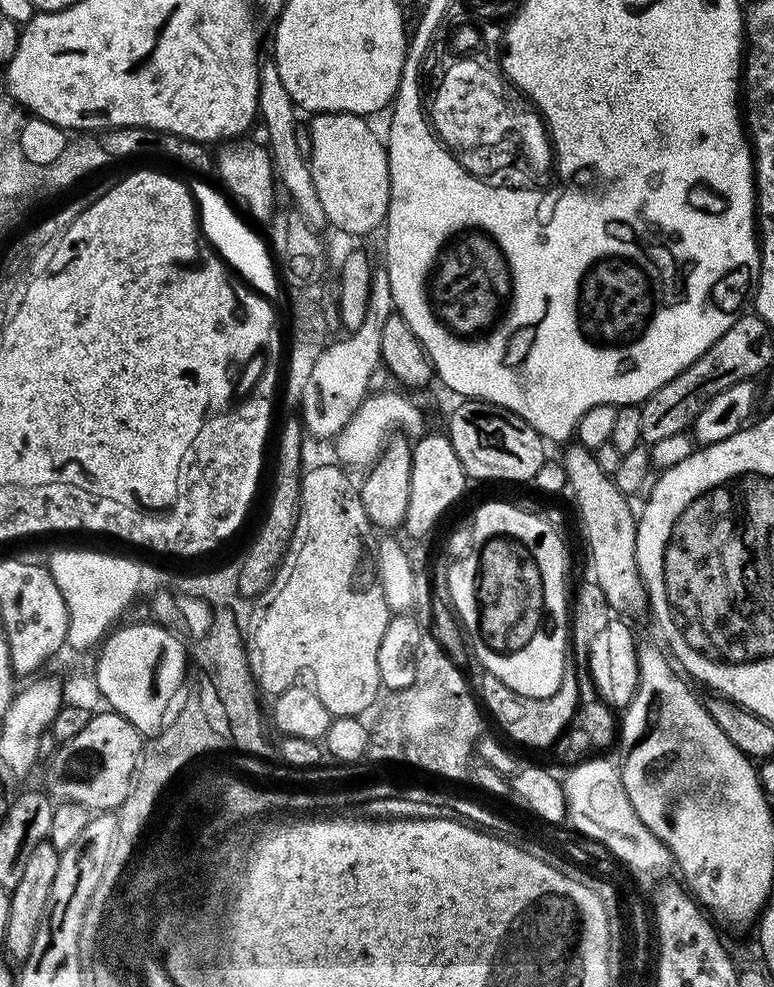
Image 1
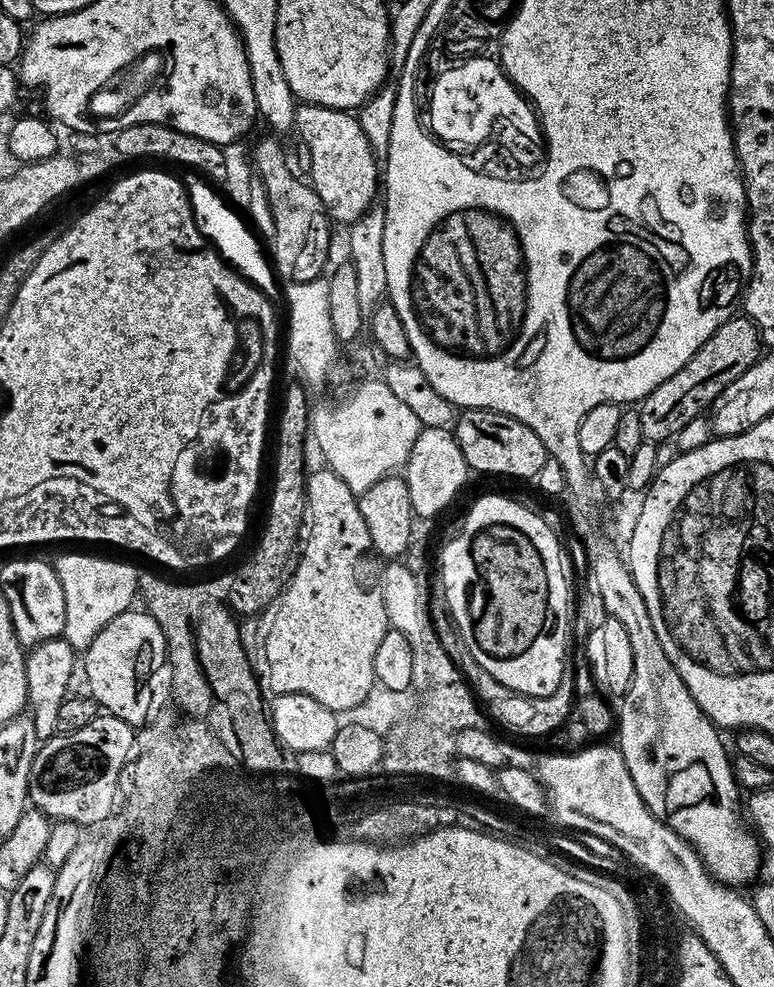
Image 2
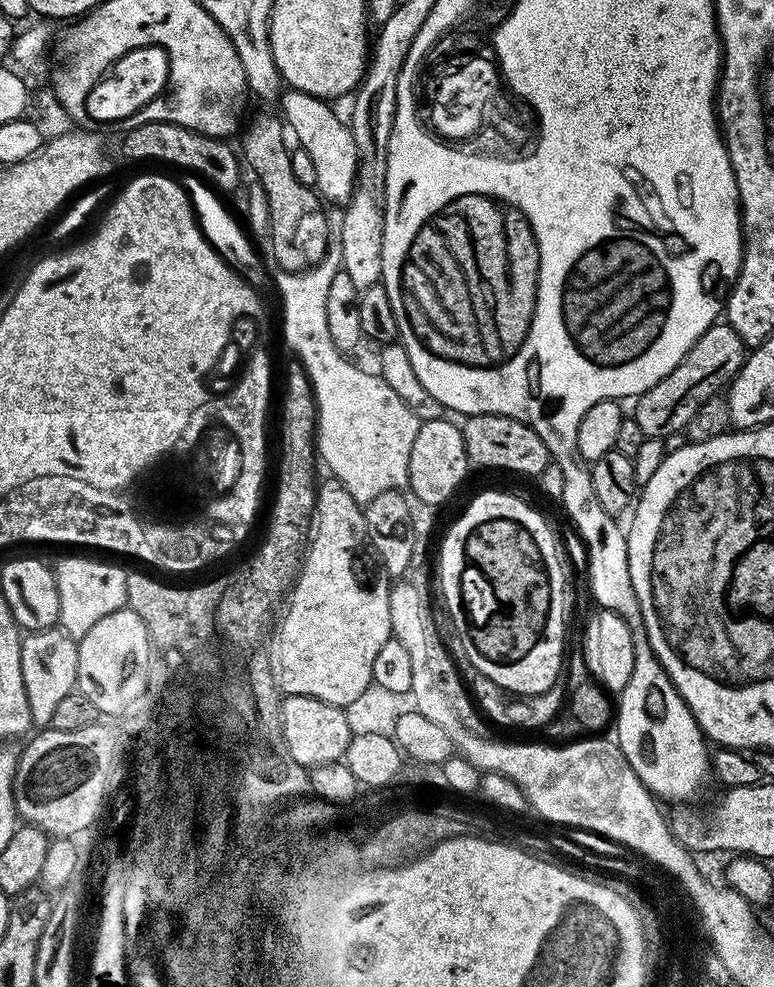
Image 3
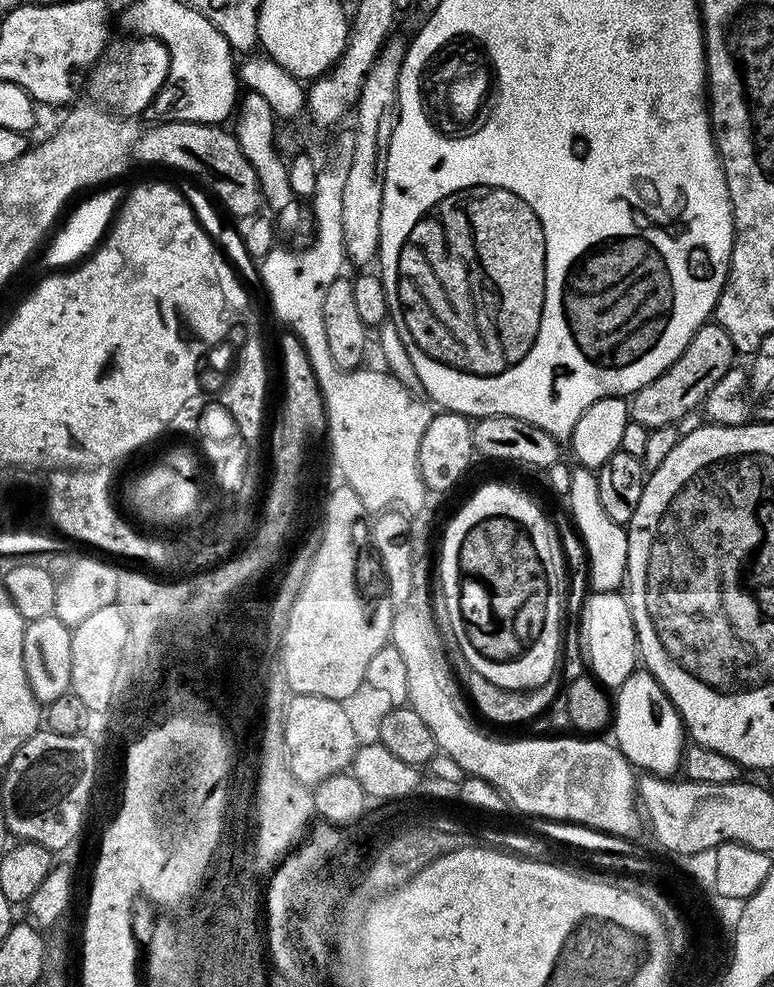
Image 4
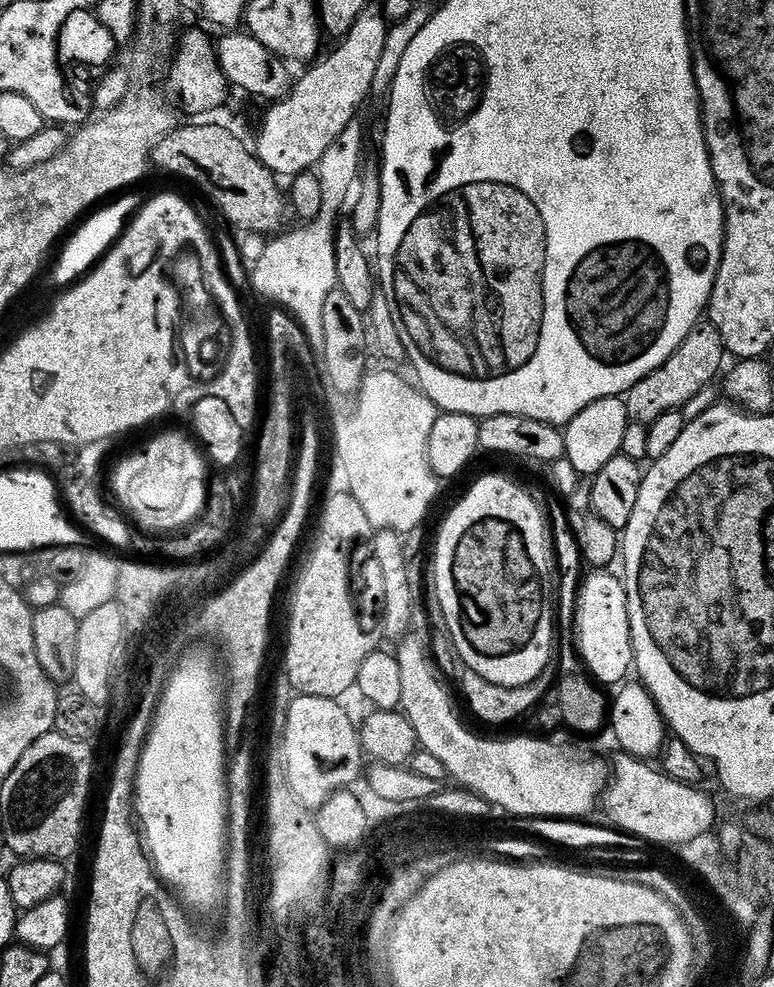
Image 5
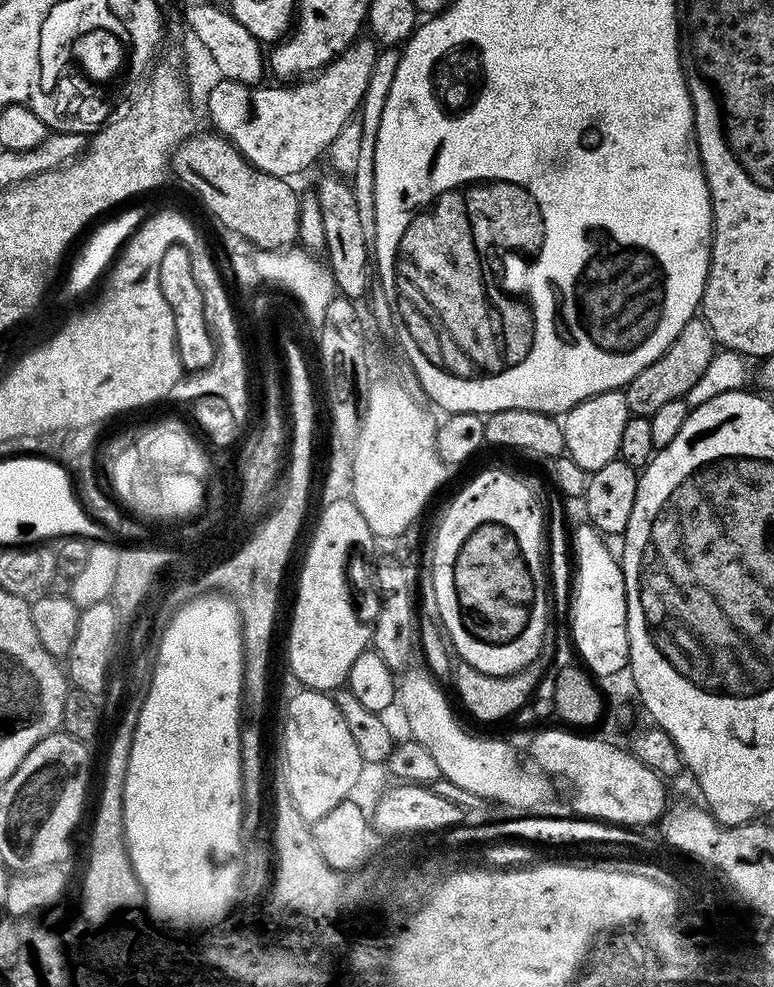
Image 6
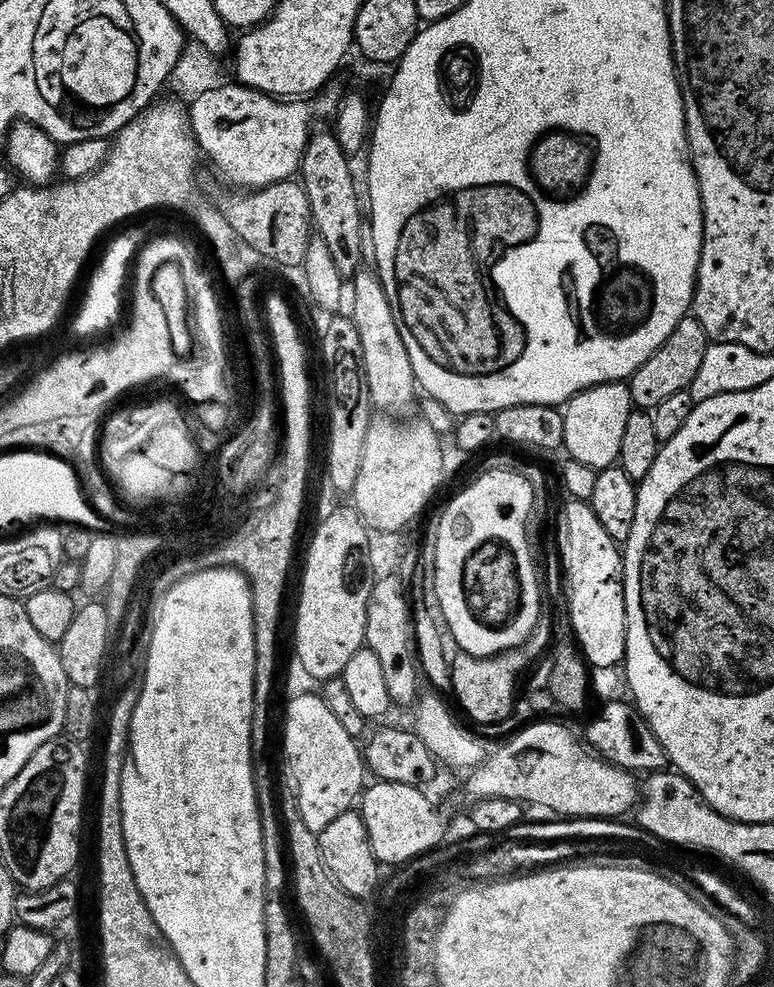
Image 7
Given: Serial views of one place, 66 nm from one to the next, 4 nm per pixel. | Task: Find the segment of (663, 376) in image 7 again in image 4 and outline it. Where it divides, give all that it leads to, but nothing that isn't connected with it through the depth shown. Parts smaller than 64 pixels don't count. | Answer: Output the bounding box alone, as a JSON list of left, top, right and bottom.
[630,322,738,428]

